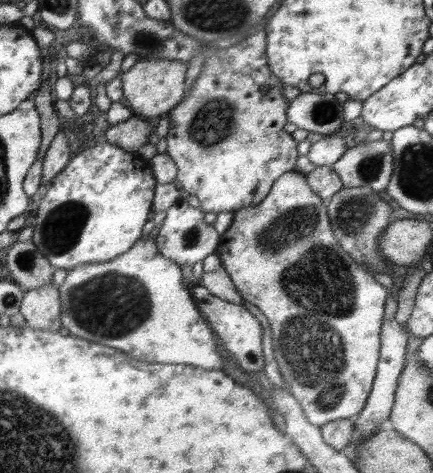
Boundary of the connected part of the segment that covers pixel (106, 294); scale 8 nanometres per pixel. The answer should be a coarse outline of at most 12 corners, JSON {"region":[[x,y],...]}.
{"region":[[144,236],[68,269],[62,326],[222,370],[181,267]]}

